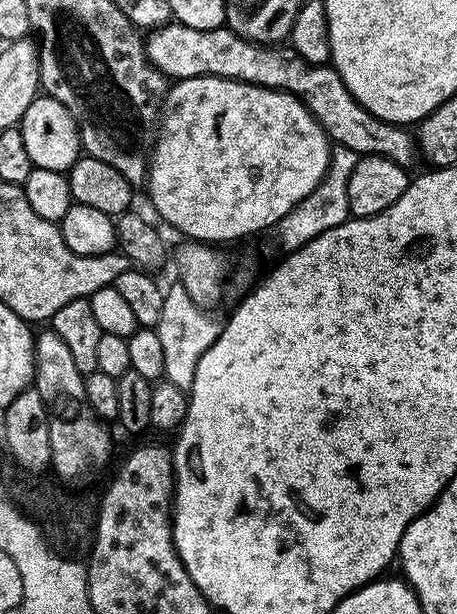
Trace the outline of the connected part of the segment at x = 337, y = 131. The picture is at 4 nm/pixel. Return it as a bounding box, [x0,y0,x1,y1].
[146,24,418,168]

